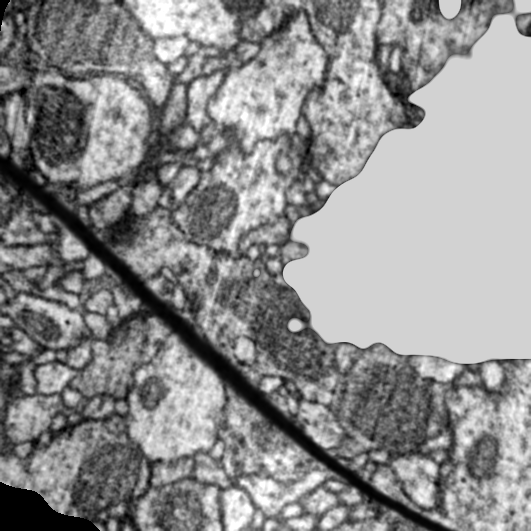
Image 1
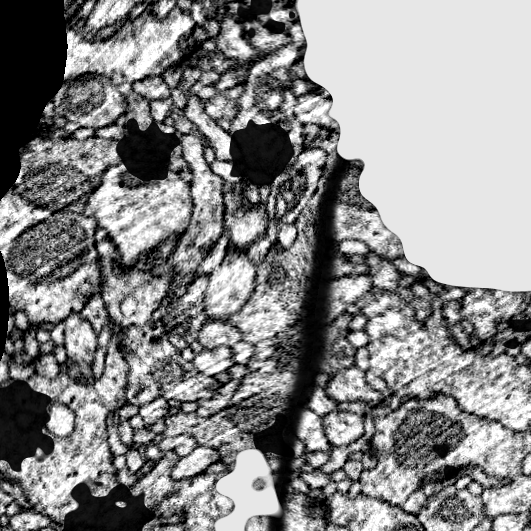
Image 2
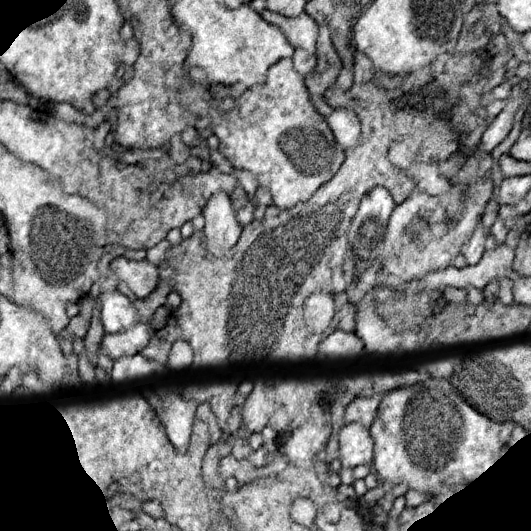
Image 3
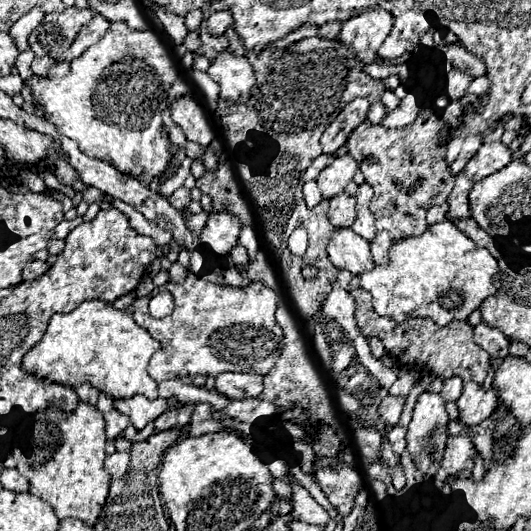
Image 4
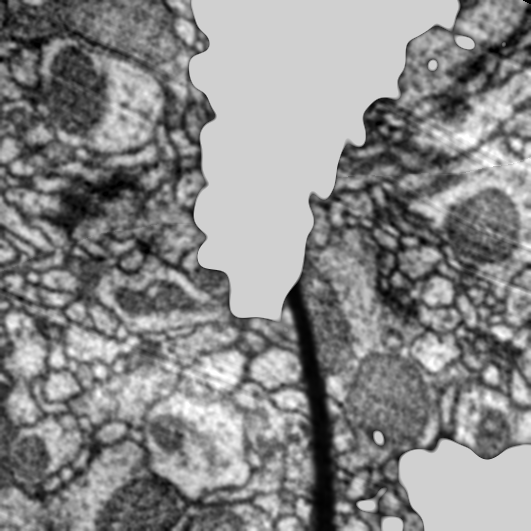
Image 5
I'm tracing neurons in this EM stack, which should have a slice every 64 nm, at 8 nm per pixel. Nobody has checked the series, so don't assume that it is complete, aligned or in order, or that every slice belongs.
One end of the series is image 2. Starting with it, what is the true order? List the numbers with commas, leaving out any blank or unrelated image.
2, 3, 5, 4, 1

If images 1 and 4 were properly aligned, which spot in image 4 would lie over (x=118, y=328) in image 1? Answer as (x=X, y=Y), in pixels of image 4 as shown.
(x=410, y=374)

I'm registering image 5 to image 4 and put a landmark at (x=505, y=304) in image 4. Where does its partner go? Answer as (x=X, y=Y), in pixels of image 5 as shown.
(x=137, y=470)

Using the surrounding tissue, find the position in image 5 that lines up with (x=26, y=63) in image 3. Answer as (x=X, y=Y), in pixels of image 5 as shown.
(x=459, y=54)

